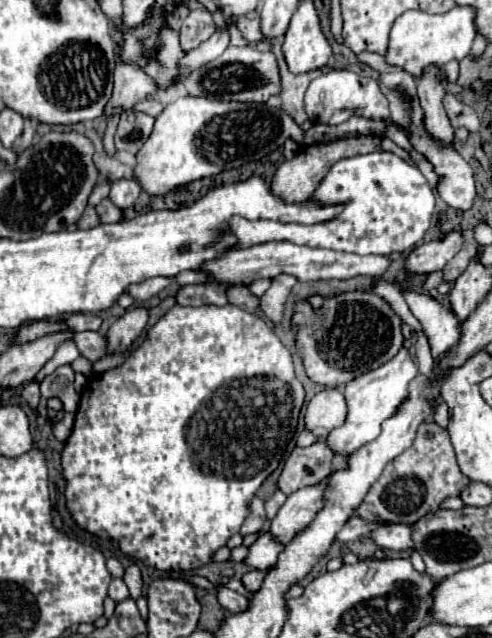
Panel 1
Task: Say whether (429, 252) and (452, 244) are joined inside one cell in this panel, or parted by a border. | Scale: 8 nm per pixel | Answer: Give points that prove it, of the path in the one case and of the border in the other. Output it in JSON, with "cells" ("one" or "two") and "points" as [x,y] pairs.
{"cells":"one","points":[[440,248]]}

